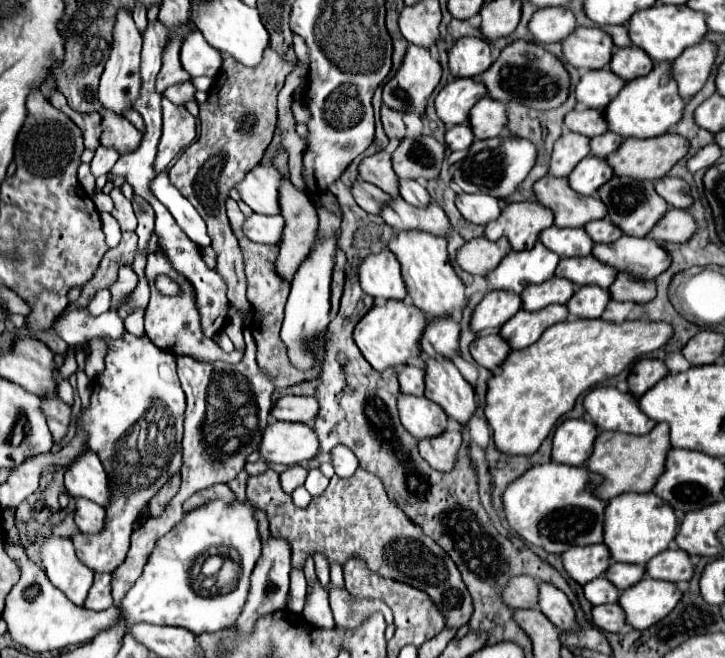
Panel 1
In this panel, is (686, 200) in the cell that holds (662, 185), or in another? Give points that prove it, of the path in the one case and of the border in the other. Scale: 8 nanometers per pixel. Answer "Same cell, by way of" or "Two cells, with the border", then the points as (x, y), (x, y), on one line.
Same cell, by way of (672, 196)

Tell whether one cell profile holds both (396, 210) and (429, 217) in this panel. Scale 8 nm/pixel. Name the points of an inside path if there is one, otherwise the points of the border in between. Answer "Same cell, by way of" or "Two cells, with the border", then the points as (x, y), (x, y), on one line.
Same cell, by way of (413, 211)

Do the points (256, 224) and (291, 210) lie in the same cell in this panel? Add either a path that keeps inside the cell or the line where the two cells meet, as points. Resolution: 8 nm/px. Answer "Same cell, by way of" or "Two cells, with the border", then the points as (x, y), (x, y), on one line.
Two cells, with the border (279, 246), (282, 243), (283, 231), (285, 228), (283, 216), (280, 214)

